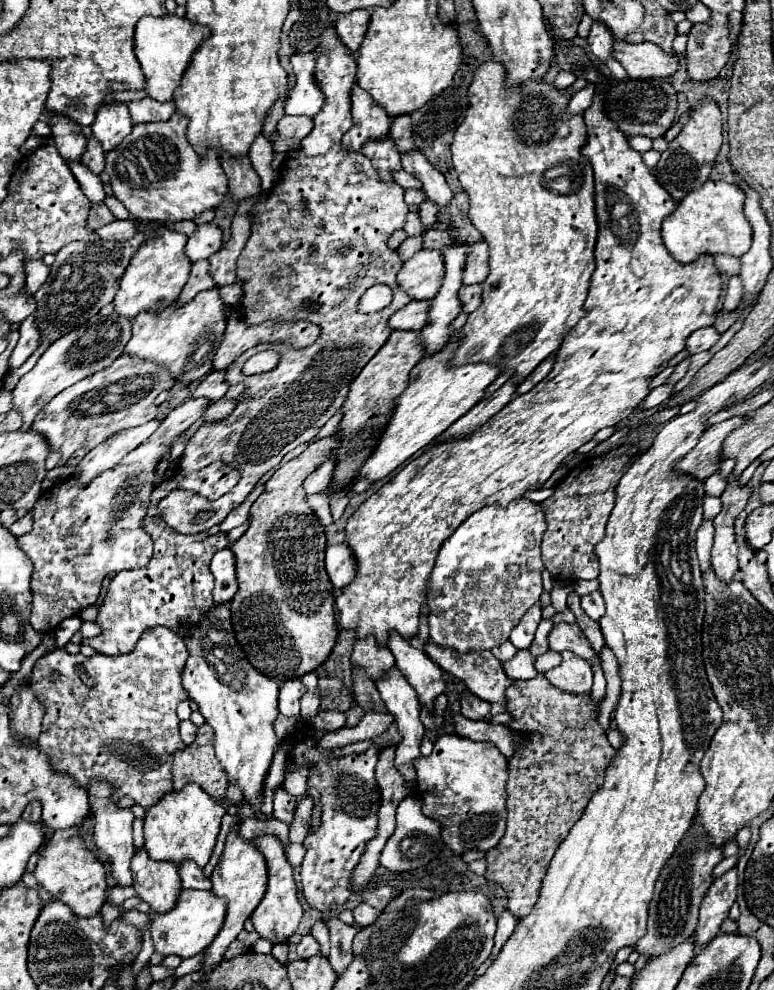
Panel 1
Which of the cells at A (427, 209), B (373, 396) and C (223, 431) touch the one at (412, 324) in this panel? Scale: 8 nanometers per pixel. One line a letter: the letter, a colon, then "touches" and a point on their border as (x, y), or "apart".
A: apart
B: touches (405, 330)
C: touches (395, 312)

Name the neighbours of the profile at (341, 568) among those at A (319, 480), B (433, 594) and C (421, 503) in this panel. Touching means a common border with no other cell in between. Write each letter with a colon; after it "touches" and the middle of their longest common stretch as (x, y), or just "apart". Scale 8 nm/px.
A: apart
B: apart
C: touches (354, 562)

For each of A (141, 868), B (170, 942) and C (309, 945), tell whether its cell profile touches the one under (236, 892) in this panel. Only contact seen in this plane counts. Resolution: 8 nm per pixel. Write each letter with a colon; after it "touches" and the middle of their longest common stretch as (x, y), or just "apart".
A: apart
B: touches (223, 918)
C: apart

